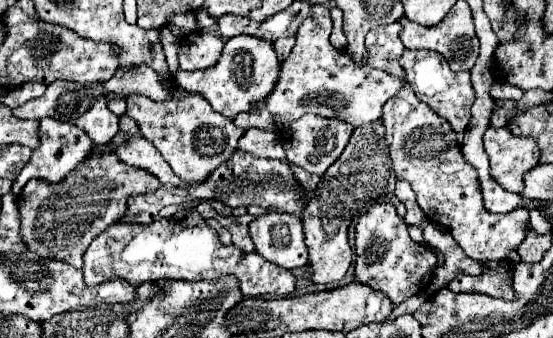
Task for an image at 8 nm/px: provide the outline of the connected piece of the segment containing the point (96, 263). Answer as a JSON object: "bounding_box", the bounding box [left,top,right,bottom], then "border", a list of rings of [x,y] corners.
{"bounding_box":[83,208,295,298],"border":[[[195,208],[181,210],[173,218],[157,218],[151,224],[111,224],[91,242],[83,262],[83,278],[89,286],[107,282],[111,278],[125,278],[133,286],[139,286],[143,282],[157,282],[167,278],[213,282],[223,276],[235,276],[243,296],[277,294],[283,298],[295,290],[293,272],[267,262],[257,252],[245,254],[233,244],[223,246],[215,228],[205,224]]]}

